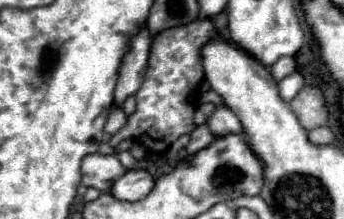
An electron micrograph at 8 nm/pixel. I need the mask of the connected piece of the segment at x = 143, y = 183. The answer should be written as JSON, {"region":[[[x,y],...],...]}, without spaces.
{"region":[[[131,169],[111,187],[111,195],[121,201],[139,201],[145,199],[155,187],[155,177],[143,169]]]}

